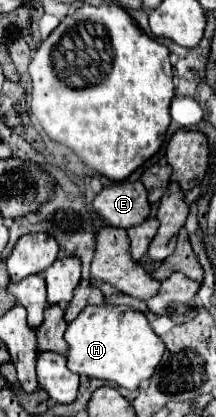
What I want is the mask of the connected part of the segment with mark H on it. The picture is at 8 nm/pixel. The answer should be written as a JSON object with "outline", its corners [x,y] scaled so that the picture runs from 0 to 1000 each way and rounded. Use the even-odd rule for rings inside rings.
{"outline":[[[394,734],[319,777],[301,815],[319,825],[319,887],[412,906],[532,916],[588,935],[625,935],[662,911],[690,911],[764,844],[764,825],[708,796],[671,753],[606,734]]]}

